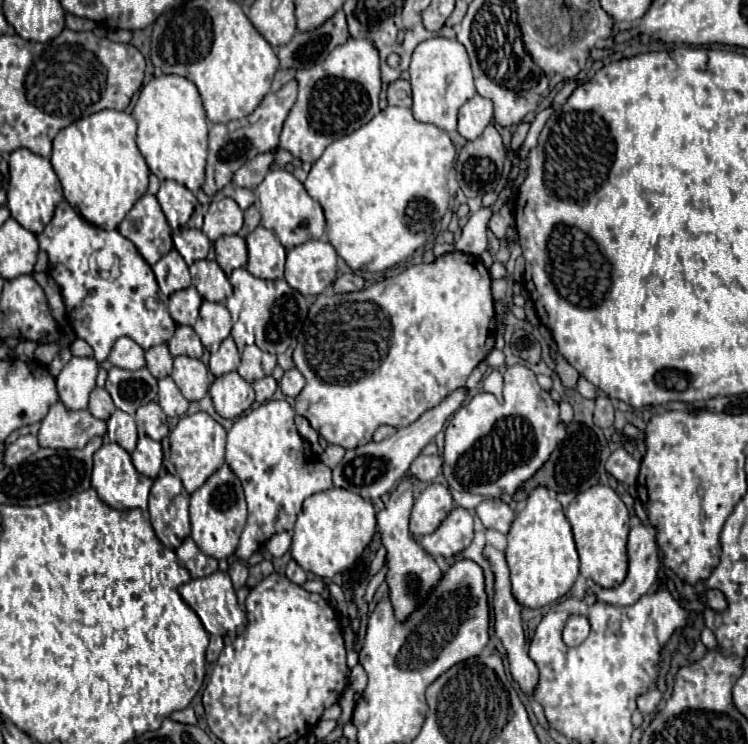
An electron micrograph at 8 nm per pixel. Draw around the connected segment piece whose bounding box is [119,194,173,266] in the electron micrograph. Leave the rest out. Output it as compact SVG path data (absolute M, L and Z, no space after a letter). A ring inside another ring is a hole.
M145 194L137 200L119 224L119 232L137 246L151 266L173 248L171 226L153 194Z

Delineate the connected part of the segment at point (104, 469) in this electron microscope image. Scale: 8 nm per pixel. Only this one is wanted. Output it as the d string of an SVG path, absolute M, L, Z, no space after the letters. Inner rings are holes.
M113 442L103 444L95 454L93 454L93 476L91 476L91 486L97 490L99 498L115 508L115 510L127 510L127 508L143 508L147 510L147 496L151 490L153 480L139 474L131 462L131 456Z

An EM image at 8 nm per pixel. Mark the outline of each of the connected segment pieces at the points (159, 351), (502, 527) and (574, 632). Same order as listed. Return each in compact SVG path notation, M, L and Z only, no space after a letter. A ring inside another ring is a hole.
M159 344L153 346L145 352L145 360L147 360L147 368L155 378L165 378L171 374L173 370L173 356L169 354L167 344Z
M487 498L477 506L477 516L485 524L485 528L507 534L513 522L513 510L501 498Z
M571 616L563 630L563 642L567 646L579 646L589 634L589 622L583 616Z

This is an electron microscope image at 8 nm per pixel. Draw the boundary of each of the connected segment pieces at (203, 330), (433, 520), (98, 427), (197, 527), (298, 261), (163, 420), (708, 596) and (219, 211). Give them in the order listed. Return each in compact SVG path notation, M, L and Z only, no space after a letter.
M203 300L197 324L193 328L209 352L217 352L219 344L231 334L231 326L231 314L223 304Z
M431 484L427 486L419 498L415 500L409 530L413 536L425 536L433 534L437 530L437 524L451 512L453 498L447 486L443 484Z
M61 402L49 408L41 428L39 446L43 448L83 448L93 436L105 436L107 424L91 416L89 410L67 410Z
M223 464L201 488L197 488L197 492L191 494L189 516L191 516L191 538L195 540L201 552L217 560L233 556L247 520L247 504L243 496L243 486L227 464Z
M309 240L291 248L286 255L285 280L291 288L307 294L321 294L337 274L337 252L327 240Z
M149 402L149 404L141 406L135 414L135 422L137 422L139 436L149 436L153 440L161 440L169 432L167 416L163 414L163 410L157 402Z
M705 590L705 604L715 612L723 612L727 608L727 600L719 590Z
M223 198L213 200L209 206L209 212L205 214L203 232L209 236L209 240L217 240L225 234L237 234L243 226L243 212L237 206L235 200Z

